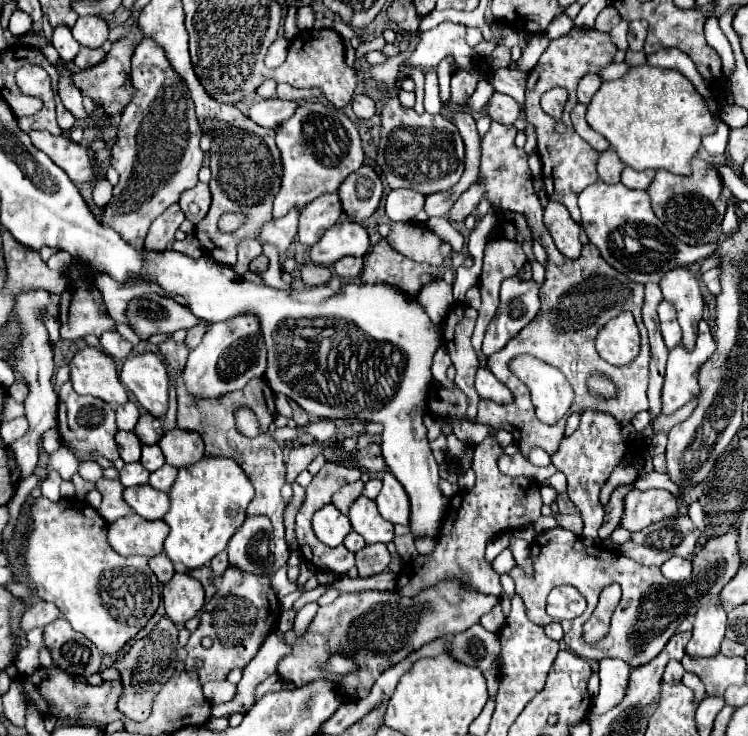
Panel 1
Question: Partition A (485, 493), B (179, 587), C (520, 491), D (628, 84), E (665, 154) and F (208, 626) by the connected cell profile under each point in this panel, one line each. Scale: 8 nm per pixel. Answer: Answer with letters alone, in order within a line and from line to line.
A C
B
D E
F

